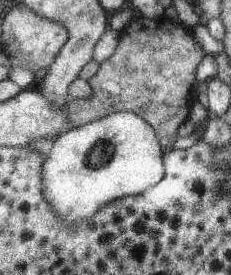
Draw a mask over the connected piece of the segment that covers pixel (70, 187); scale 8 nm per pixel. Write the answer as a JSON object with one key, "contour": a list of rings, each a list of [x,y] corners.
{"contour":[[[127,111],[110,113],[79,127],[64,129],[53,138],[52,147],[42,161],[42,195],[48,199],[50,209],[54,209],[54,215],[58,215],[64,225],[78,223],[88,219],[98,207],[120,197],[140,195],[158,183],[164,173],[163,151],[152,127],[138,115]]]}

